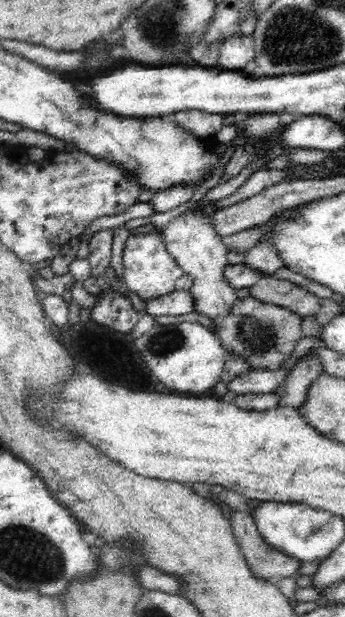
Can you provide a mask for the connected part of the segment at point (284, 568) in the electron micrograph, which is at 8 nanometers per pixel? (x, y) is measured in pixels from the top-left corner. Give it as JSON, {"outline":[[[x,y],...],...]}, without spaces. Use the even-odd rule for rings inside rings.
{"outline":[[[239,510],[239,512],[233,512],[228,519],[236,542],[249,568],[257,577],[276,581],[297,574],[303,564],[296,557],[287,556],[266,544],[258,534],[251,512]]]}

